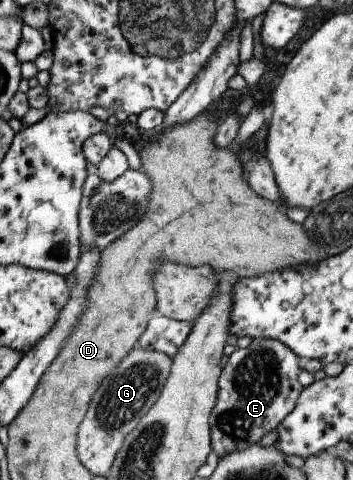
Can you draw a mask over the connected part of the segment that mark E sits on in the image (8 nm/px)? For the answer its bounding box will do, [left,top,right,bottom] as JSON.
[209,338,303,459]

